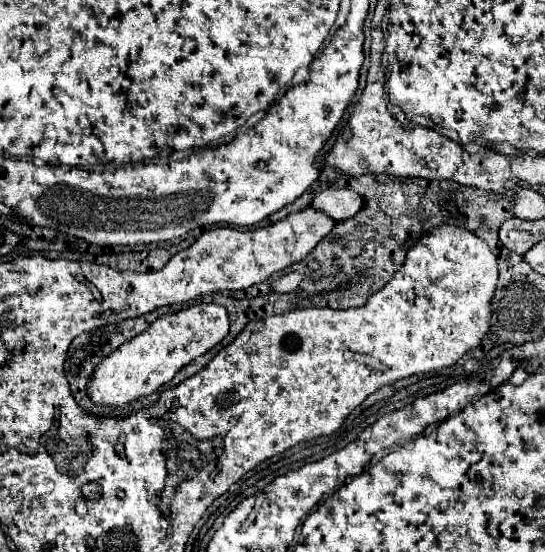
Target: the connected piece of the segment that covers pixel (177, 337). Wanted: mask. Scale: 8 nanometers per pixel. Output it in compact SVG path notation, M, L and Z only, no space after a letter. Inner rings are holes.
M195 303L177 313L163 315L149 325L141 335L133 337L129 343L123 343L105 357L91 373L87 383L87 397L97 407L125 409L133 401L155 393L163 383L171 381L173 375L191 363L195 357L207 353L229 333L227 309L217 303Z

